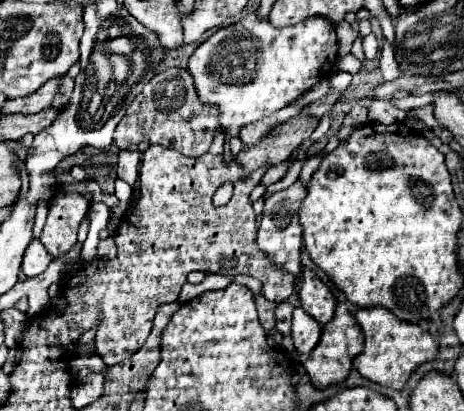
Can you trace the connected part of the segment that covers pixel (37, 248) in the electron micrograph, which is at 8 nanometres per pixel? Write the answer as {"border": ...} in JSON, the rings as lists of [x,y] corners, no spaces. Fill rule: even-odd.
{"border":[[[33,238],[31,244],[29,244],[27,250],[25,250],[21,270],[31,278],[31,276],[41,274],[41,272],[49,266],[51,260],[53,260],[53,258],[51,258],[51,254],[45,250],[45,246],[43,246],[37,238]]]}

